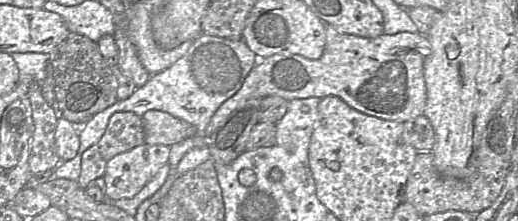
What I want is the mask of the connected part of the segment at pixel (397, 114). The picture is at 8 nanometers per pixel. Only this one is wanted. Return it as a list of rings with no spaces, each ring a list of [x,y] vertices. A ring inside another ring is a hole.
[[[327,24],[326,45],[319,59],[310,60],[296,54],[275,54],[259,59],[241,89],[221,105],[203,131],[164,111],[145,112],[142,117],[145,143],[171,146],[193,136],[207,140],[231,113],[248,100],[272,95],[288,101],[335,96],[366,115],[404,123],[424,114],[427,100],[424,60],[430,53],[430,42],[419,32],[364,38],[342,33]]]

